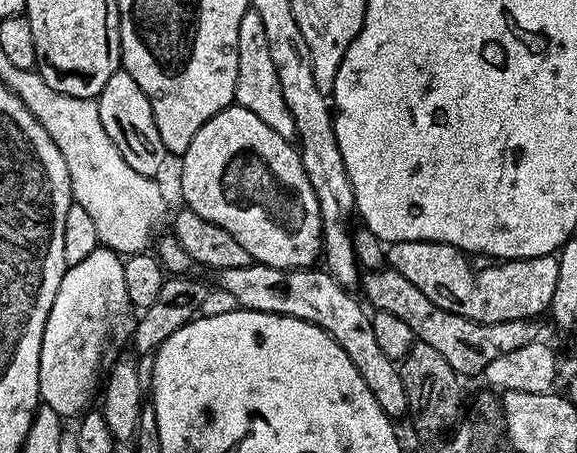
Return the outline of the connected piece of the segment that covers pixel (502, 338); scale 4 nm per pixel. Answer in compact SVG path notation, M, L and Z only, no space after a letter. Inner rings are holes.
M389 266L367 271L361 277L361 288L365 303L374 312L387 312L395 318L401 318L412 329L417 343L432 346L432 350L442 355L444 362L448 362L448 366L452 366L452 370L462 378L481 377L495 358L500 358L511 350L518 350L520 346L526 346L540 336L537 319L516 318L508 322L485 324L469 320L460 314L452 314L436 306L436 302L432 302L432 298L427 298L421 290L416 290L416 286L412 286L412 282L404 278L404 274Z

